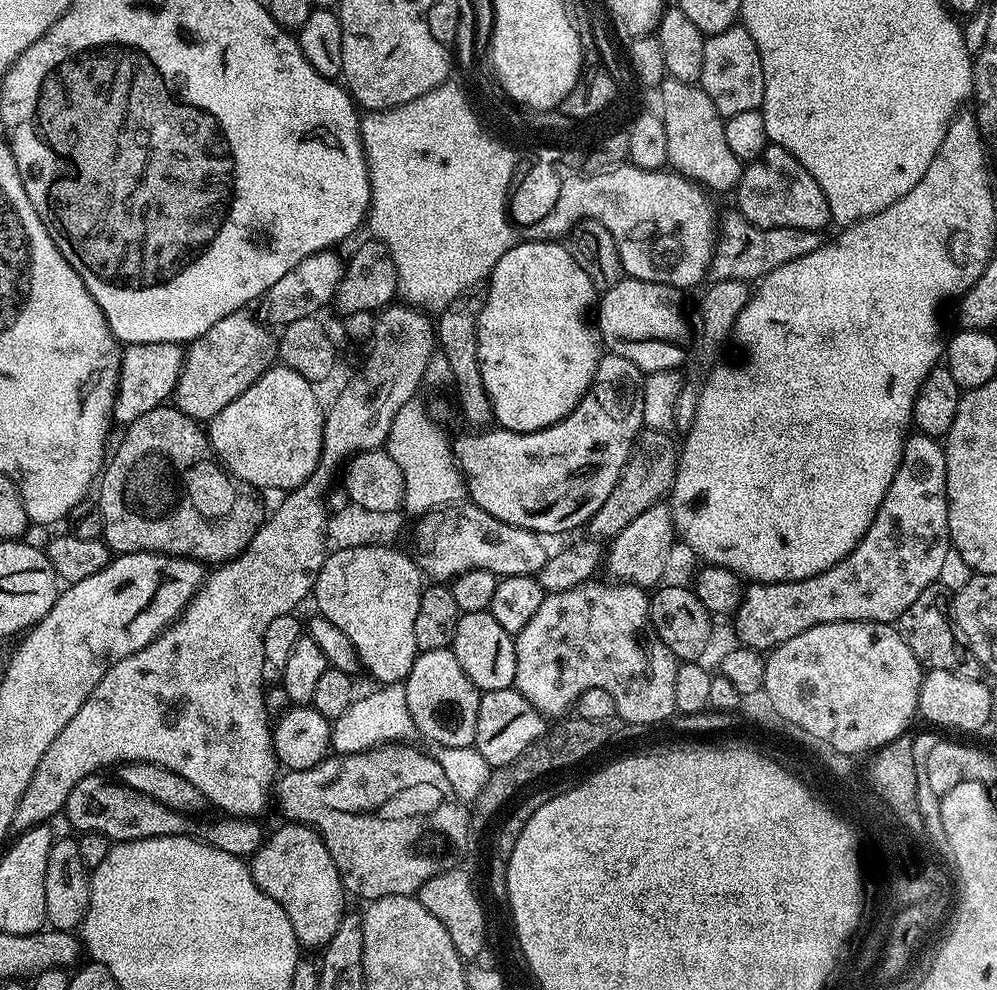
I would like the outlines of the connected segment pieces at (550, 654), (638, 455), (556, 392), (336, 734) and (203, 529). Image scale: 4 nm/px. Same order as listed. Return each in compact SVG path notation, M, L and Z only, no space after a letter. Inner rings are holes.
M594 582L579 584L574 590L562 590L562 594L547 593L542 606L538 606L538 614L534 614L534 618L530 618L530 622L526 622L526 626L522 626L522 630L515 633L516 683L514 687L516 691L520 692L522 698L526 698L526 702L533 704L546 718L563 717L575 705L578 694L582 694L582 690L590 690L591 688L606 690L606 694L610 694L610 698L614 698L616 716L625 725L627 723L660 724L663 720L670 719L671 716L675 717L677 711L674 706L674 674L678 667L678 661L672 655L671 650L656 637L652 625L648 623L649 597L646 595L645 589L635 588L631 584L625 584L625 586L596 586L595 584Z
M652 426L645 427L632 447L632 453L624 472L620 476L618 486L610 490L610 498L602 502L602 510L598 510L588 519L586 532L596 542L611 542L638 514L646 514L650 506L661 503L671 493L672 483L676 477L678 459L677 441L672 441L664 432Z
M524 240L513 243L502 258L494 266L486 287L488 292L484 296L484 305L478 314L478 362L482 370L482 382L486 386L486 394L492 400L492 414L495 423L502 428L509 428L512 432L536 432L540 428L549 428L559 420L569 416L574 406L588 393L588 387L592 385L594 374L598 370L598 362L602 355L602 341L597 329L588 325L588 311L593 311L594 301L598 296L598 289L586 278L586 270L574 262L574 258L563 244L551 240Z
M403 683L386 684L377 687L377 692L357 695L356 700L337 720L331 721L333 753L340 752L344 756L354 756L361 753L371 753L390 742L404 742L408 735L413 735L414 729L410 710L406 706L406 690Z
M161 406L142 414L142 418L138 418L132 424L127 425L125 432L128 433L121 438L120 445L116 448L116 453L113 456L111 453L110 459L103 465L102 475L98 480L98 488L100 484L98 507L104 519L104 535L102 539L113 553L163 552L165 556L182 556L189 560L198 560L205 566L219 566L229 560L233 560L246 550L246 546L254 538L254 534L260 529L262 523L260 504L256 501L257 493L251 484L247 484L244 480L237 480L235 476L229 474L221 467L208 443L207 431L197 421L189 418L175 406Z

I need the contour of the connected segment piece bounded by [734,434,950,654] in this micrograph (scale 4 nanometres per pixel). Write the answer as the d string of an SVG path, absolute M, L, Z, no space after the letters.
M923 434L909 435L904 441L902 462L894 474L894 482L890 482L890 490L886 490L886 498L882 498L882 506L878 506L878 510L874 514L874 522L870 522L870 530L866 530L866 534L856 543L856 549L846 558L842 558L834 566L827 568L822 574L814 574L805 580L791 580L785 584L749 583L747 587L743 589L740 604L737 605L734 611L734 618L736 618L736 636L740 639L737 641L739 641L743 647L755 648L757 652L764 654L771 649L777 648L782 642L790 642L790 638L798 638L798 634L802 634L802 630L810 630L819 624L833 624L834 622L842 622L843 620L869 620L870 622L878 622L879 624L892 624L895 622L906 610L906 606L910 606L910 602L914 602L914 598L918 598L918 594L922 594L922 590L926 590L930 585L937 583L937 581L943 577L940 575L944 572L944 563L948 560L948 552L950 556L950 541L948 539L948 495L944 493L945 490L946 454L944 453L943 443L934 436L926 436Z

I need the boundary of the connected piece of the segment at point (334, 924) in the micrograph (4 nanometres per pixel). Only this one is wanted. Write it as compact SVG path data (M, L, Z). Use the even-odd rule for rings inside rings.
M295 822L281 825L250 858L252 877L265 894L286 910L290 926L294 926L294 934L301 945L323 946L338 930L338 922L342 922L346 915L346 893L340 881L340 871L334 858L330 858L330 850L326 850L320 833L314 828Z

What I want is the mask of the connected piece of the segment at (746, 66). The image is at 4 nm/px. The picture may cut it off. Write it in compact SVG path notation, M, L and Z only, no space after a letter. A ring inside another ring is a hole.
M737 22L731 28L707 37L702 50L702 74L698 81L702 91L714 102L714 110L722 117L746 114L746 110L764 107L764 75L762 58L754 38Z

